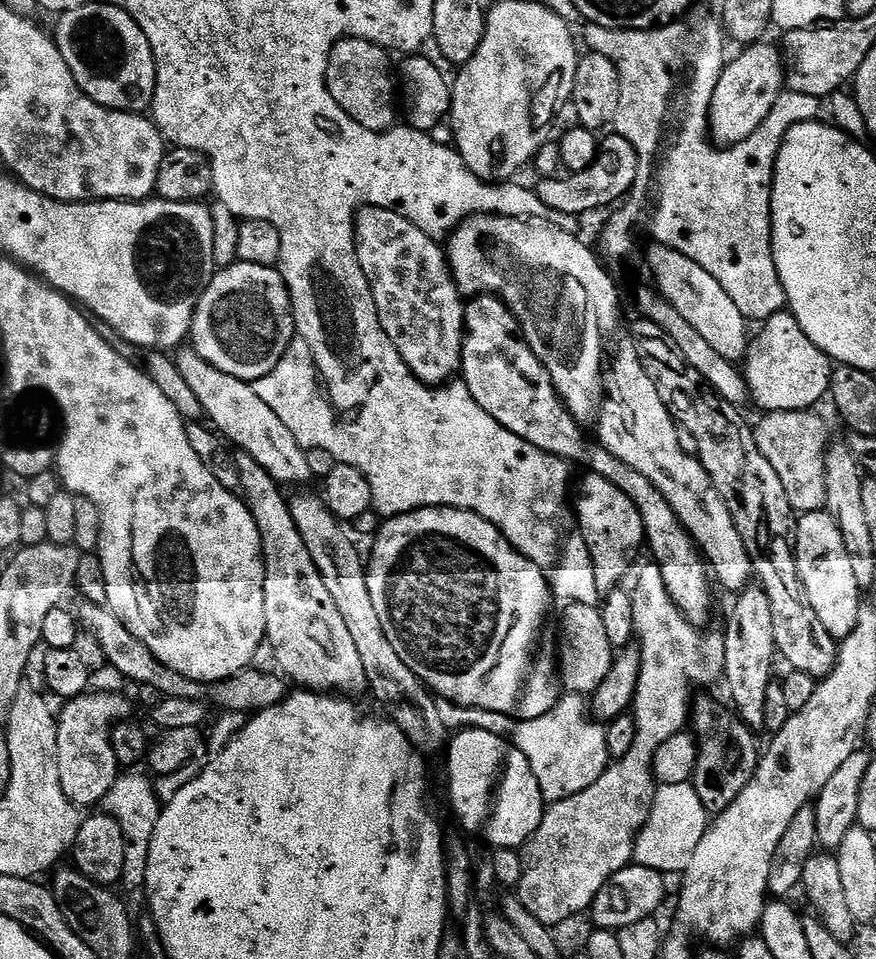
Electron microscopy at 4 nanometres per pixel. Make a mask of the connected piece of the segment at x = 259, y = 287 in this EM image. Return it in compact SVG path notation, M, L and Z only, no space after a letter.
M237 262L229 268L220 268L216 277L207 281L203 288L204 293L202 291L199 293L196 311L192 314L191 347L195 348L202 358L206 358L210 366L222 370L222 374L230 374L239 380L255 382L270 374L292 345L296 333L292 299L280 271L275 267L267 268Z

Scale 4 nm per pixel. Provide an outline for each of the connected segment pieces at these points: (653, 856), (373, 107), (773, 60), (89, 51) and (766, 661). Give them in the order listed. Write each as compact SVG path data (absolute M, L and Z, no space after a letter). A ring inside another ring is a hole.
M689 782L678 786L660 784L656 789L650 818L645 822L640 837L636 839L635 863L650 866L665 874L687 873L690 862L698 850L698 842L702 842L709 823L708 805L702 802L695 783Z
M350 36L333 46L328 59L328 92L350 119L371 132L387 132L398 124L398 80L391 58L377 41Z
M769 42L747 45L741 56L736 56L724 65L724 72L718 78L714 98L708 115L710 136L717 145L731 146L750 138L762 122L774 110L780 93L786 88L786 65L781 49Z
M86 2L69 12L59 13L54 31L54 39L62 58L66 58L66 66L74 74L78 86L98 106L106 106L115 112L134 112L144 114L152 107L152 99L156 93L156 63L154 54L150 50L150 42L146 42L146 34L130 18L126 10L114 6L110 2L92 4Z
M748 586L739 593L732 621L726 627L724 645L726 662L723 679L732 687L732 700L740 707L738 716L741 721L748 720L752 728L764 728L768 719L768 691L774 683L772 663L778 660L776 639L774 638L774 614L770 598L763 587Z

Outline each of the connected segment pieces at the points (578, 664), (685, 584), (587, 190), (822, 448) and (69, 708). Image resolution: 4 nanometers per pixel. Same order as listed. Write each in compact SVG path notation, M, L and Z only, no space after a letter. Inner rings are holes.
M568 602L563 608L564 613L560 616L558 675L569 693L593 694L606 682L614 661L614 647L606 632L604 613L594 604Z
M491 294L474 296L465 303L464 349L460 367L462 382L470 390L474 402L478 402L478 406L482 406L482 410L486 410L486 414L490 414L490 418L494 418L506 430L518 434L518 438L530 442L530 446L538 446L538 450L554 454L561 460L569 462L577 460L578 463L585 464L589 473L606 478L606 482L614 482L614 486L618 486L618 490L622 490L622 494L626 494L636 503L636 509L644 523L647 547L652 547L653 554L657 556L653 557L660 565L660 573L666 582L668 593L688 620L697 626L704 626L708 615L712 612L712 584L714 585L714 580L710 575L710 568L705 557L696 541L692 539L692 533L684 527L684 523L676 516L676 511L672 509L668 499L656 489L654 482L650 482L650 478L638 474L638 470L634 470L634 466L626 466L626 462L622 462L622 458L614 458L614 454L610 454L600 447L599 443L593 442L591 439L588 441L584 437L585 429L572 417L568 407L556 393L556 387L546 366L542 366L542 362L538 362L534 350L530 350L530 346L520 335L520 324L499 296Z
M615 132L609 133L609 137L601 141L600 151L594 163L592 163L586 170L580 172L569 173L565 175L566 178L560 176L545 177L538 180L538 184L534 186L534 191L539 198L543 200L543 204L548 210L553 212L565 213L568 216L575 216L577 218L583 217L582 214L594 212L600 208L610 206L618 200L624 199L631 193L633 186L636 184L638 176L638 166L640 165L640 156L634 150L634 146L626 138Z
M812 410L767 413L754 428L759 450L782 479L793 511L798 514L823 511L828 503L825 464L832 441L825 420L816 414Z
M88 690L69 699L58 712L56 765L60 771L62 790L69 805L85 806L103 801L117 782L118 765L112 749L112 727L127 721L132 712L128 700L116 692Z

